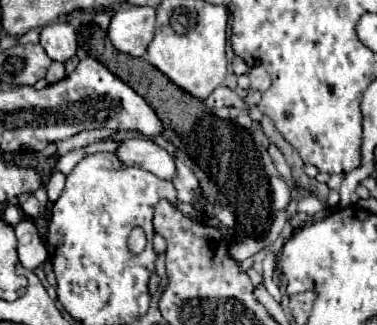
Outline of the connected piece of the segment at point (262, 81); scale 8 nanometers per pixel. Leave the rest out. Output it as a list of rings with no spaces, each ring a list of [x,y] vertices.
[[[254,66],[254,68],[250,70],[248,78],[250,78],[250,84],[252,84],[254,90],[264,92],[264,90],[270,86],[270,76],[266,74],[266,70],[264,70],[262,66]]]

